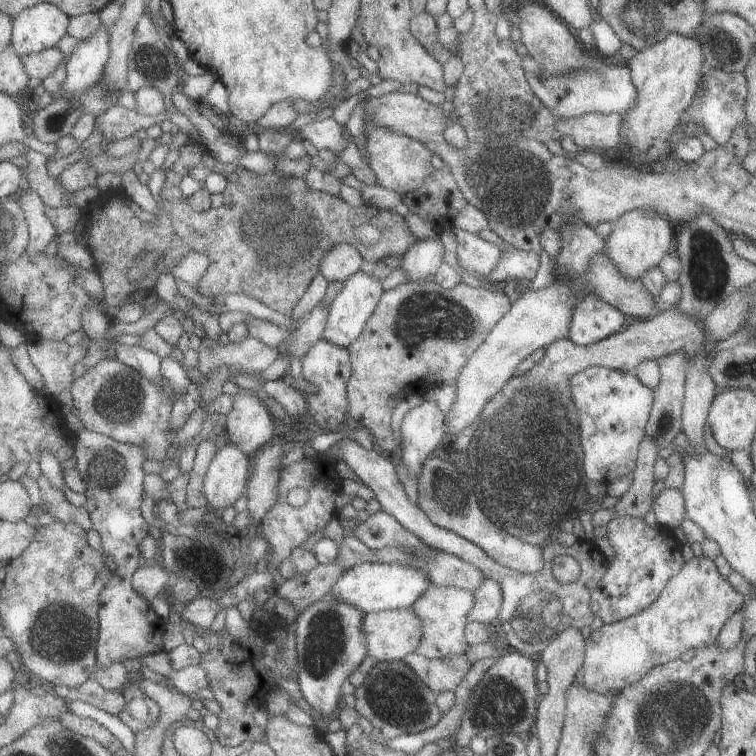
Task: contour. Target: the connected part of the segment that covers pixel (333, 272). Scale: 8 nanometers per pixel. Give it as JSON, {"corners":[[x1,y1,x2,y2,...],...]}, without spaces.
{"corners":[[340,243,323,258,321,272,330,283,347,282,350,277,362,270,364,262,364,250,350,243]]}

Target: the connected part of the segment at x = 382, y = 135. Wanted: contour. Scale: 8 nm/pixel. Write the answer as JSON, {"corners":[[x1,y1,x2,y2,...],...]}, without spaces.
{"corners":[[366,122,365,134,368,149,368,162,377,176,377,182,398,191,402,196,420,188,429,174,435,169,430,163,433,154,425,143,416,139,392,132,383,127,376,127]]}

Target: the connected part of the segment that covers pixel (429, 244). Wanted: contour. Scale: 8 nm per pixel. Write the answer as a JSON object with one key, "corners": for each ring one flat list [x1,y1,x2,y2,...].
{"corners":[[439,237,417,239,403,254,399,269,408,275,410,281,425,280,444,262,444,251,444,245]]}

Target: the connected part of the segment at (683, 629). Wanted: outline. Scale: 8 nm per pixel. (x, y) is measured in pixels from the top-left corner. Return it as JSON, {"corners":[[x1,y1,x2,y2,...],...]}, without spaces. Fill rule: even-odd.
{"corners":[[704,556,693,557,684,563,678,574,670,578,660,596,648,608,621,621,604,623,598,630,590,633,585,639,586,650,582,666,576,672,574,680,598,694,620,692,638,682,654,667,680,658,686,650,714,645,722,627,740,610,745,600,746,597,738,593,718,572,713,560]]}

